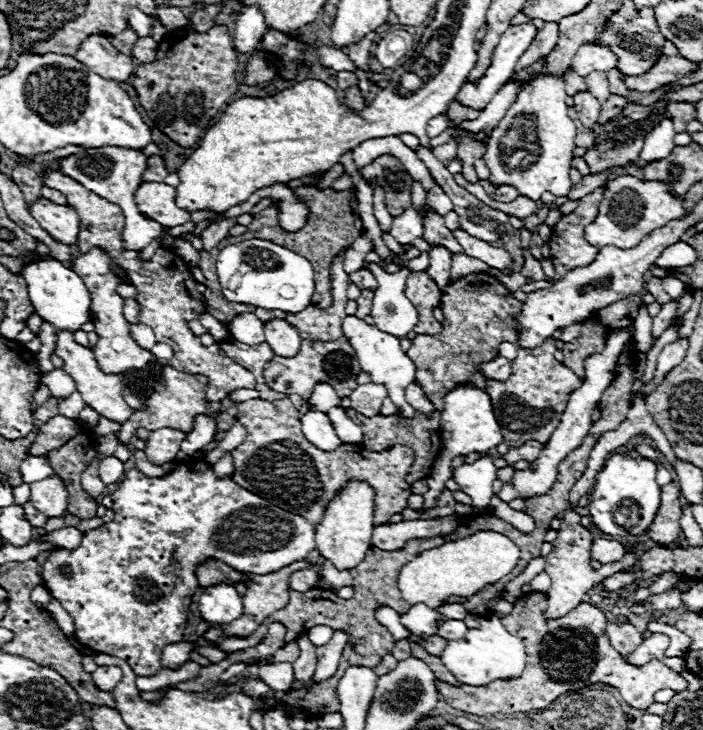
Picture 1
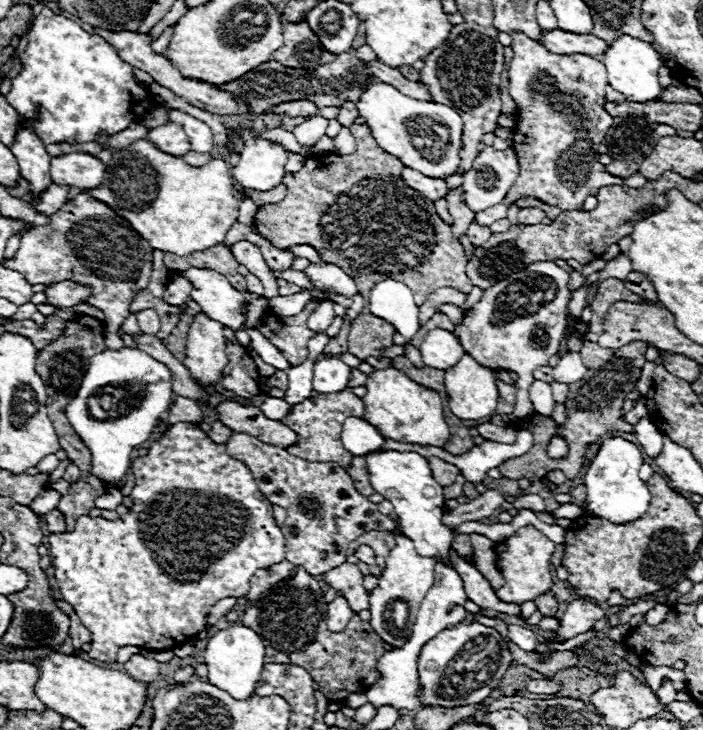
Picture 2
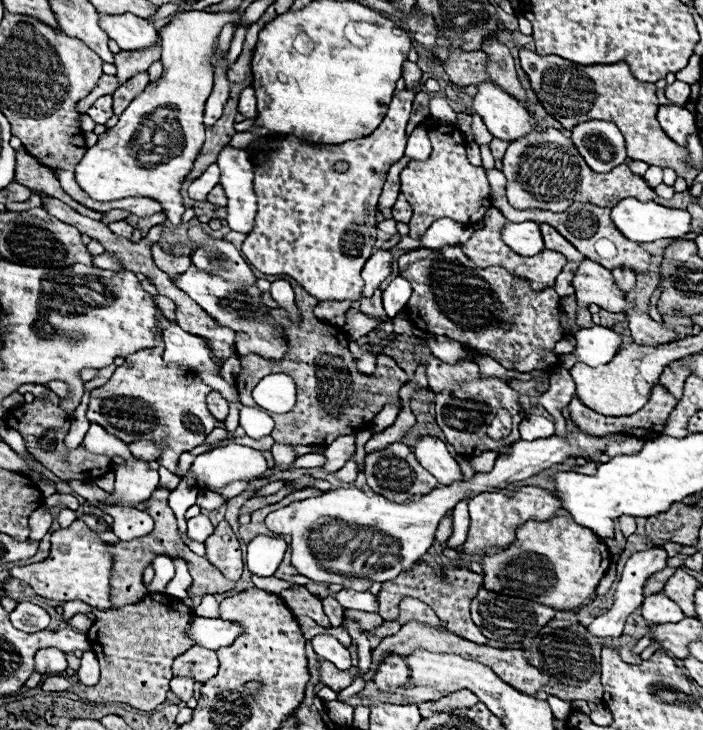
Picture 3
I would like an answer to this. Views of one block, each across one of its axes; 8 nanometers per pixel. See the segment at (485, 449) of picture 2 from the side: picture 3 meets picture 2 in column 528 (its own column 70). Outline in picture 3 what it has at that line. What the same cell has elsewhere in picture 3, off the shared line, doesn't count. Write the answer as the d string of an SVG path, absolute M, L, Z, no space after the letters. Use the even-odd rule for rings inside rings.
M86 390L86 392L84 392L84 396L82 396L80 406L78 406L78 408L76 408L76 412L72 414L72 426L70 426L70 432L68 432L68 436L66 436L66 444L68 444L70 448L74 448L74 446L80 446L80 444L82 444L84 434L86 434L86 430L88 430L88 426L90 426L90 422L88 422L88 418L86 418L88 398L90 398L90 392Z

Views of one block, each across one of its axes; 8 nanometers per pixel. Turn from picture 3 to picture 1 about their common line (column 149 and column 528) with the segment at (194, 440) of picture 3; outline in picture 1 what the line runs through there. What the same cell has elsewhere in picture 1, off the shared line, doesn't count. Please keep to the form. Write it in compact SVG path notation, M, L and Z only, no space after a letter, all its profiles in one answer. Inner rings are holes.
M550 338L538 348L518 348L518 356L512 362L512 374L506 382L488 380L486 390L492 400L494 416L502 426L504 442L508 446L522 446L528 440L546 442L552 432L560 424L560 416L566 408L568 396L576 386L580 386L580 378L572 374L562 362L554 358L556 340Z

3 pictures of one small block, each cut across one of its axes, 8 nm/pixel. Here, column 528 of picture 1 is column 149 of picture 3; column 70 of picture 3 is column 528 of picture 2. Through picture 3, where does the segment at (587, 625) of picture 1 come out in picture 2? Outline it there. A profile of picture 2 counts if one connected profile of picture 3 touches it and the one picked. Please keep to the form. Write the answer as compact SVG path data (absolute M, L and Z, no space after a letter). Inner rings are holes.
M548 679L530 680L526 690L532 694L556 694L562 688L562 684Z

